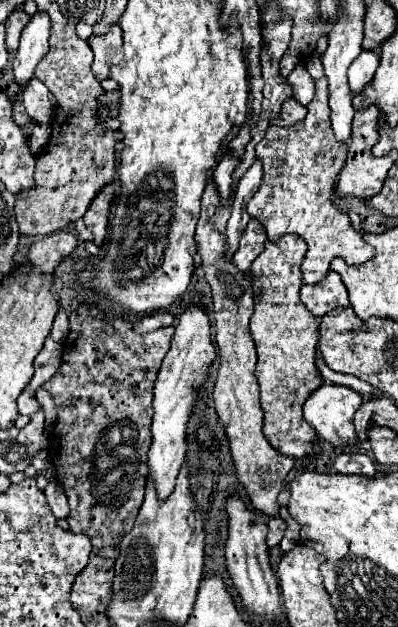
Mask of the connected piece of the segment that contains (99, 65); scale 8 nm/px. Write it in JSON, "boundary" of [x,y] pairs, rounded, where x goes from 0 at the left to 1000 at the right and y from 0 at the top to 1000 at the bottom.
{"boundary":[[[281,38],[266,54],[226,57],[221,70],[236,83],[231,115],[246,128],[271,124],[271,112],[307,96],[307,45]]]}

